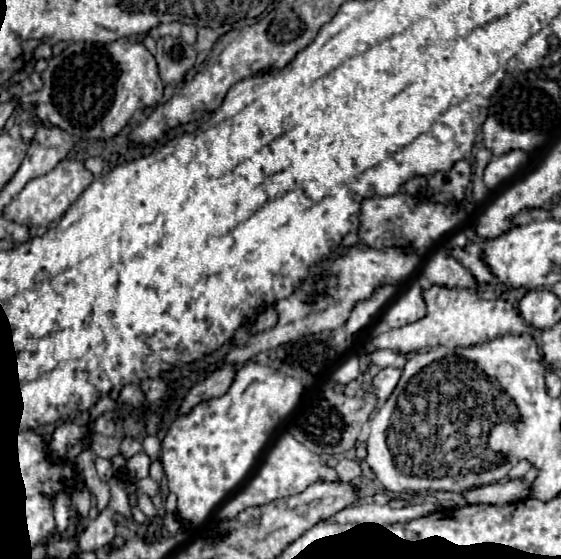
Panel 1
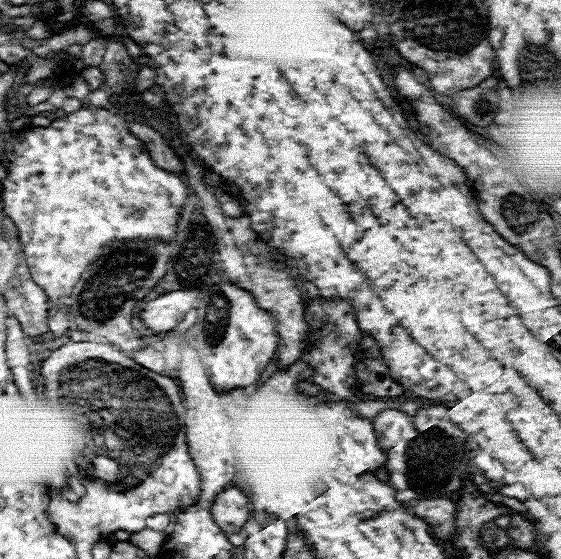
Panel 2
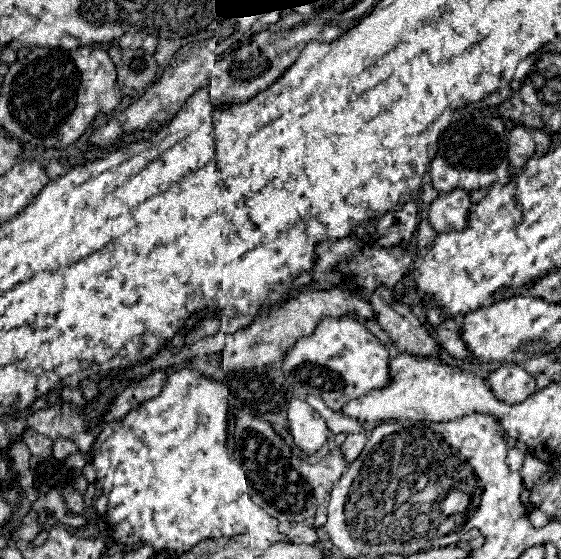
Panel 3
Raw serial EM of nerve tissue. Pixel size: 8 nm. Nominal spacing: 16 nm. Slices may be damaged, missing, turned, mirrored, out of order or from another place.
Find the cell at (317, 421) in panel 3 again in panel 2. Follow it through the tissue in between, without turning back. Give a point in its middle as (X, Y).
(164, 313)

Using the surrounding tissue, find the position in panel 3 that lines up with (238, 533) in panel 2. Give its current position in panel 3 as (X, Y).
(535, 380)

